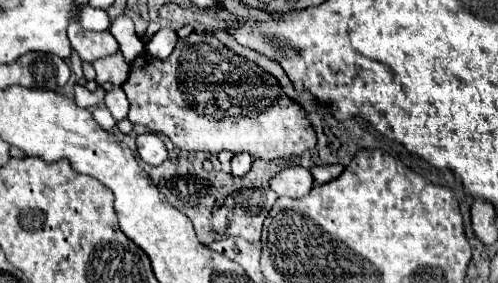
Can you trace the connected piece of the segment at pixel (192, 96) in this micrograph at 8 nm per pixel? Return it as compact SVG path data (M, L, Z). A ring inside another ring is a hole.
M193 32L189 38L177 40L173 54L165 60L157 60L149 54L137 56L131 66L131 74L121 88L131 104L127 118L133 124L143 124L155 134L165 134L177 148L187 152L201 150L219 154L221 150L231 150L235 154L249 152L263 160L275 160L301 154L317 144L315 130L307 120L305 110L283 92L277 78L259 68L255 62L233 54L225 44L209 34Z

